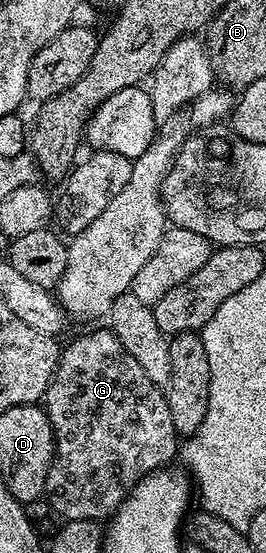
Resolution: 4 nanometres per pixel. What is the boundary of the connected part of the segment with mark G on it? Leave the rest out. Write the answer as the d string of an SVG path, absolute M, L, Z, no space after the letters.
M108 328L81 334L62 349L57 370L45 390L43 409L51 420L55 451L43 498L65 522L108 519L125 503L141 478L168 467L177 450L179 454L179 435L171 420L165 390L147 380L147 372L139 368L139 360L119 344Z

